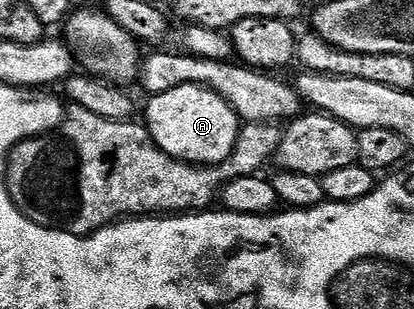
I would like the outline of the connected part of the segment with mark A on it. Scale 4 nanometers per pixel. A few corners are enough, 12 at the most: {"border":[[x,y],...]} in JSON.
{"border":[[202,85],[153,94],[144,124],[165,153],[215,165],[240,118]]}

